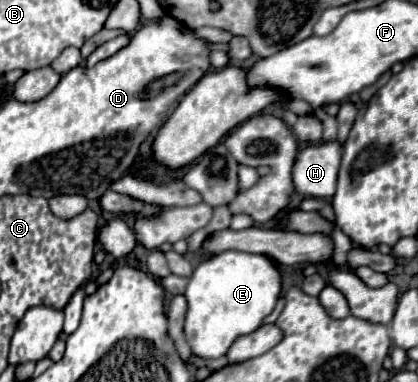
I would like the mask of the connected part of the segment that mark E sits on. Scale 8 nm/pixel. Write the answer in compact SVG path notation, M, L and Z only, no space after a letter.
M227 250L227 252L221 252L217 256L203 260L193 270L187 290L185 290L185 298L189 304L187 318L185 318L185 336L187 336L187 342L193 350L193 354L197 354L201 358L223 356L239 336L251 334L261 326L263 318L273 312L279 296L281 296L281 274L269 256Z

